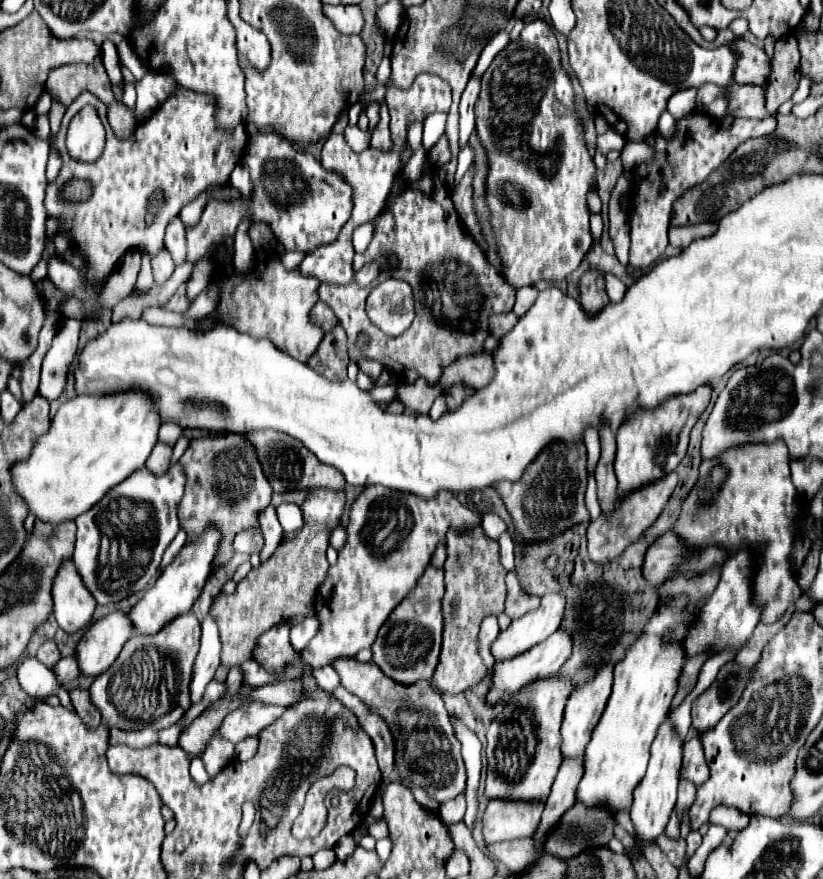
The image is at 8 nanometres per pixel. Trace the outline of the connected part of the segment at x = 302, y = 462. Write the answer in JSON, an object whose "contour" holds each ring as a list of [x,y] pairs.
{"contour":[[[250,432],[246,434],[246,440],[254,444],[258,462],[262,464],[262,470],[272,486],[274,492],[292,492],[292,490],[314,490],[314,488],[330,488],[330,490],[342,490],[346,486],[346,480],[342,480],[342,474],[336,468],[330,468],[328,464],[322,464],[302,442],[290,440],[292,436],[284,436],[280,432]]]}

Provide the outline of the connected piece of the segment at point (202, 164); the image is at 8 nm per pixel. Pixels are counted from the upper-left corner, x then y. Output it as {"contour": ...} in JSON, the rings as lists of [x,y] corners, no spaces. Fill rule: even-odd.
{"contour":[[[176,86],[176,92],[162,102],[156,112],[140,124],[134,134],[126,140],[118,140],[106,116],[106,104],[98,104],[100,118],[106,128],[106,148],[104,154],[92,162],[82,164],[74,162],[62,148],[64,136],[68,130],[70,118],[84,107],[98,100],[92,92],[82,92],[72,106],[66,110],[58,134],[50,136],[50,144],[58,148],[58,156],[62,156],[62,172],[56,176],[54,184],[46,188],[46,214],[48,218],[58,218],[62,224],[60,234],[68,234],[72,248],[82,256],[80,276],[92,286],[110,276],[116,262],[128,248],[142,246],[150,254],[158,254],[164,244],[166,224],[178,216],[178,212],[192,202],[206,186],[222,184],[228,180],[230,172],[240,160],[244,148],[244,128],[234,134],[222,134],[216,128],[214,108],[216,98],[204,92],[194,92],[184,86]],[[70,178],[84,178],[94,184],[94,192],[86,202],[78,204],[62,204],[58,202],[58,186],[68,182]],[[154,188],[162,188],[168,194],[168,206],[158,214],[154,224],[146,226],[146,198]]]}

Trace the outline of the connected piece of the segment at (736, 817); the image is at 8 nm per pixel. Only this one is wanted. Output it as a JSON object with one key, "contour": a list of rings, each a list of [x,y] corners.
{"contour":[[[726,806],[716,808],[716,810],[712,812],[712,816],[710,816],[710,822],[712,822],[712,824],[720,824],[720,826],[724,826],[726,830],[736,830],[736,832],[742,830],[742,828],[746,828],[748,820],[750,820],[750,816],[746,816],[744,812],[738,812],[738,810],[726,808]]]}

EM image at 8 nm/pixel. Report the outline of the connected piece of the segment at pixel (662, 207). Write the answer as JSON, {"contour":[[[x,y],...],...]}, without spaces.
{"contour":[[[692,112],[678,122],[678,130],[672,140],[664,140],[658,134],[648,136],[648,142],[656,144],[656,158],[646,164],[638,165],[632,170],[634,206],[630,208],[630,268],[648,268],[668,246],[668,222],[672,202],[682,196],[682,192],[702,180],[718,168],[742,142],[748,138],[768,136],[774,130],[774,116],[766,120],[746,120],[734,118],[734,126],[720,130],[712,118],[702,112]]]}

